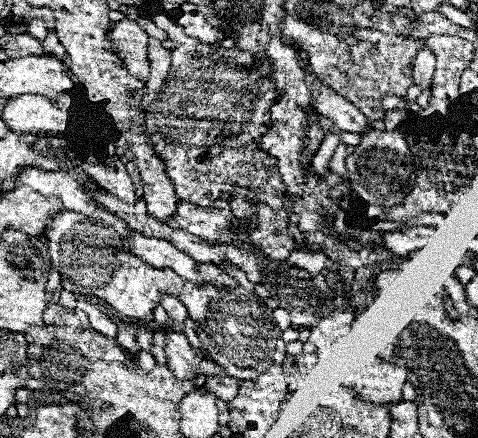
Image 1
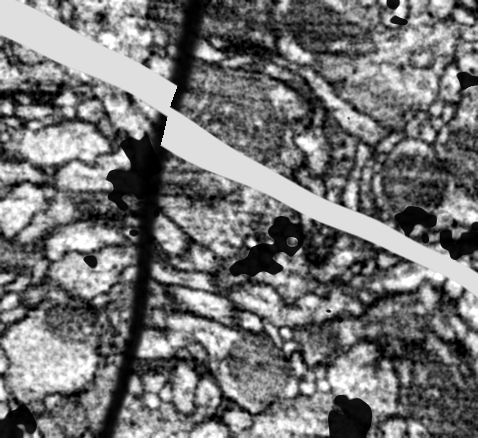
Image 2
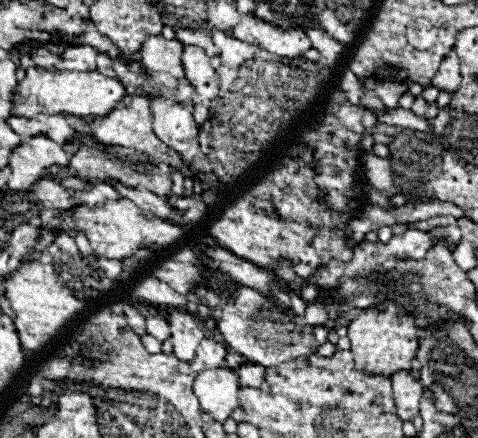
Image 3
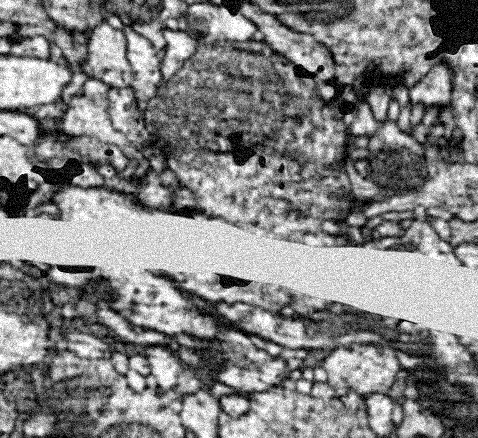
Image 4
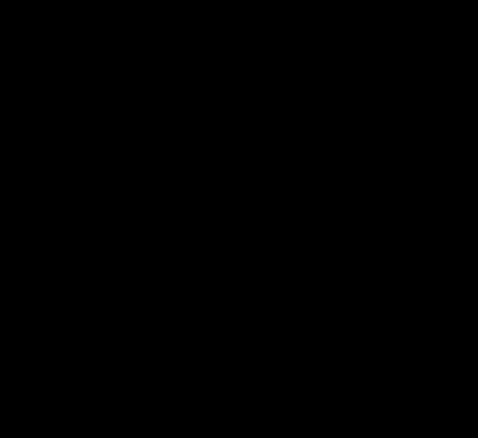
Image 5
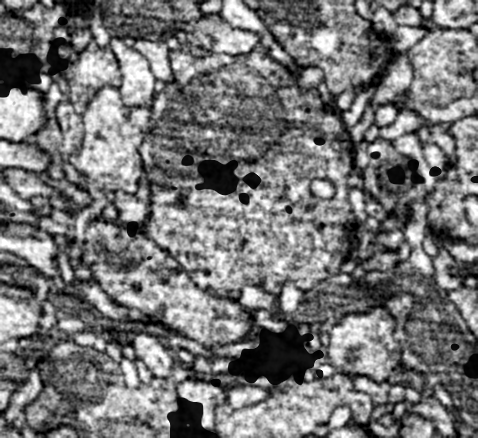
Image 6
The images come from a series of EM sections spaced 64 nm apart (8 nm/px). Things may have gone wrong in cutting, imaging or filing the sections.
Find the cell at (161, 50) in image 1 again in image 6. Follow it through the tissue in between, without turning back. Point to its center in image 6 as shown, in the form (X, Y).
(138, 85)

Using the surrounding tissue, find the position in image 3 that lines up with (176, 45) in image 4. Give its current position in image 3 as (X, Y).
(229, 57)

